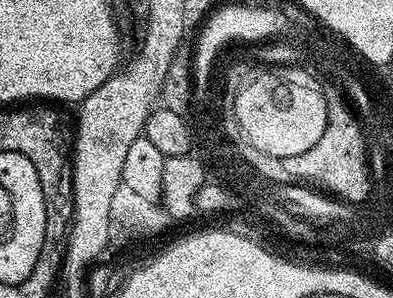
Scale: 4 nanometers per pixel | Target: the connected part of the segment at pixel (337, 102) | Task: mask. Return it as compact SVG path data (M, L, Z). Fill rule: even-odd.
M332 82L326 85L323 91L327 102L327 126L323 135L315 146L311 146L311 150L303 150L303 154L284 161L284 175L290 181L312 186L339 200L347 198L349 202L358 201L365 196L365 156L361 156L361 132L357 132L357 124L353 124L357 116L349 116L349 112L345 112L349 100L341 89Z

